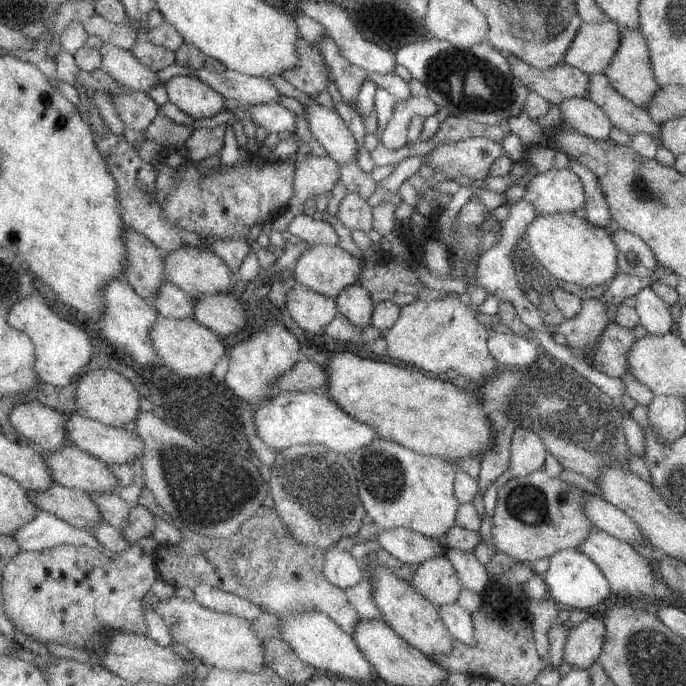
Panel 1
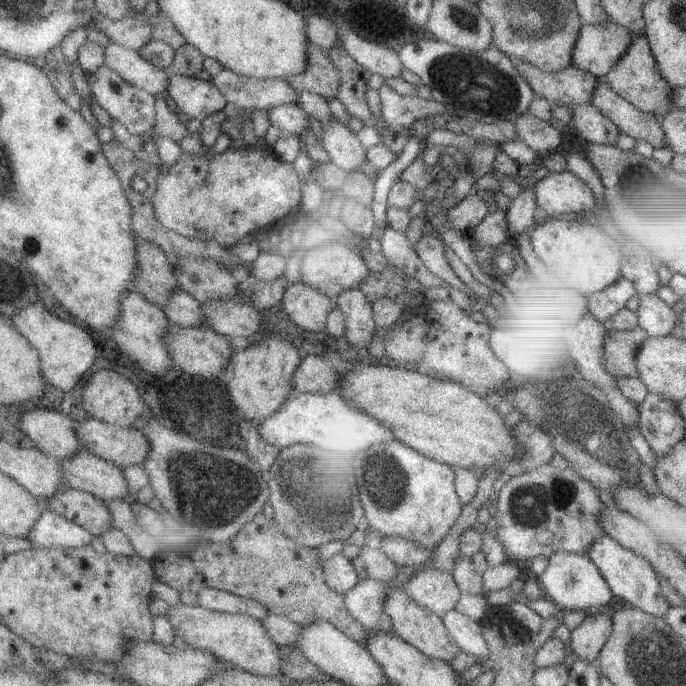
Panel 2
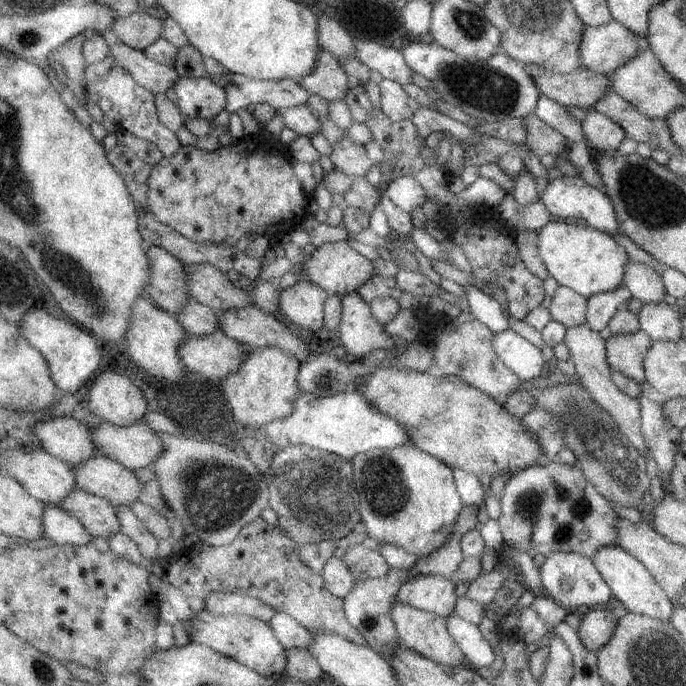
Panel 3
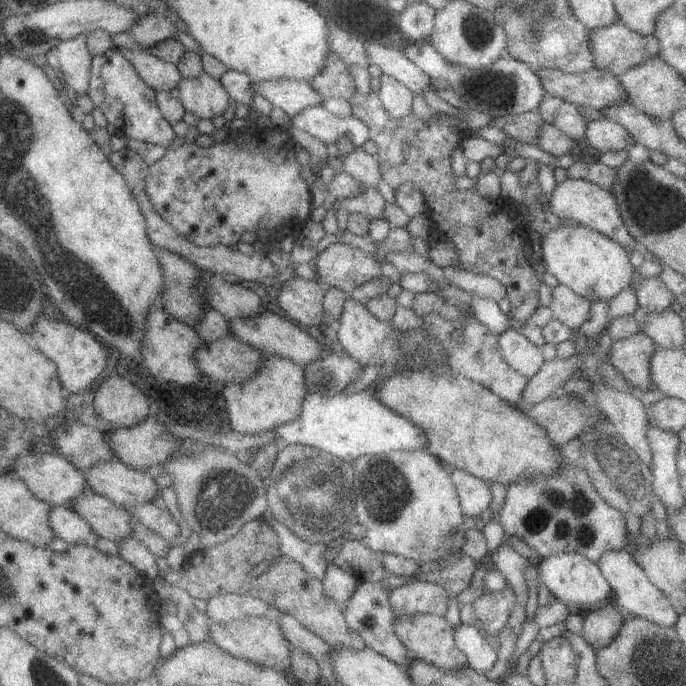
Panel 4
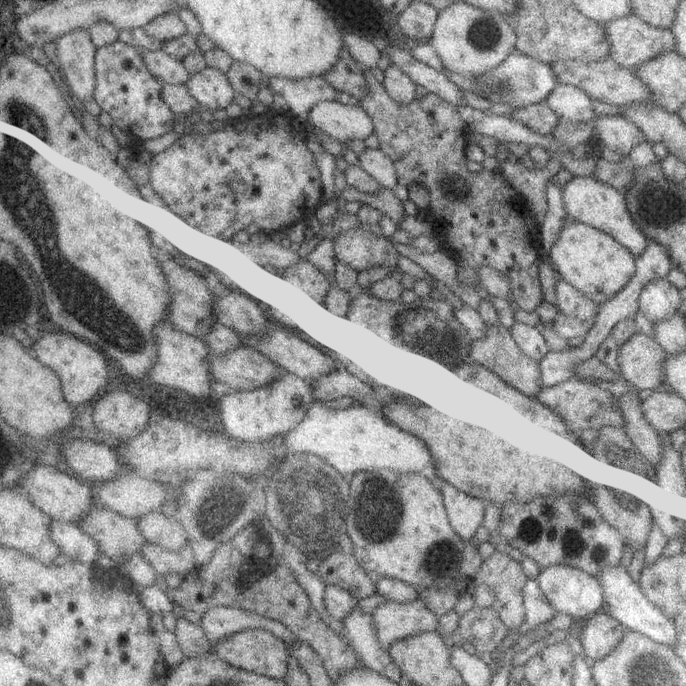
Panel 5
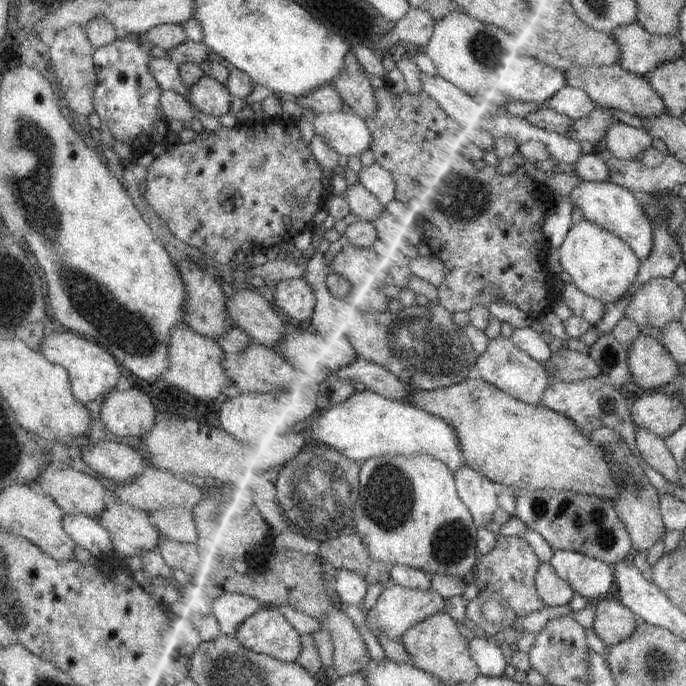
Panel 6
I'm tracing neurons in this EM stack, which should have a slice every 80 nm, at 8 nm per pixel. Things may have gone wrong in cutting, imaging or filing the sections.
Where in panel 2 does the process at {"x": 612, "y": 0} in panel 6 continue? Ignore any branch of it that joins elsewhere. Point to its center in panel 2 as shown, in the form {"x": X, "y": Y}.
{"x": 588, "y": 5}

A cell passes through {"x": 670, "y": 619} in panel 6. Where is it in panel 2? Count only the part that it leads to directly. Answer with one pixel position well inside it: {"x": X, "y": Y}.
{"x": 629, "y": 577}

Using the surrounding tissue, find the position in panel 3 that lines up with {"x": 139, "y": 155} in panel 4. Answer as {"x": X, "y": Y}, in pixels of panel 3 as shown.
{"x": 139, "y": 155}

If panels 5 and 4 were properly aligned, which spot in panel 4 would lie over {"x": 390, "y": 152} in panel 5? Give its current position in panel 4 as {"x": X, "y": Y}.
{"x": 385, "y": 160}

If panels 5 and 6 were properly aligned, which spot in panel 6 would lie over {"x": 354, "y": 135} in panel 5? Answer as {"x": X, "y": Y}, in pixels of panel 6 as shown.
{"x": 348, "y": 145}

